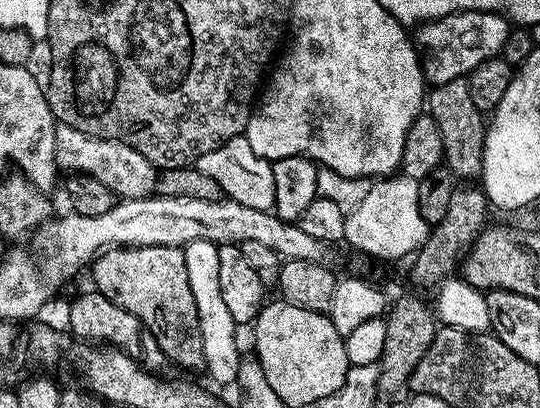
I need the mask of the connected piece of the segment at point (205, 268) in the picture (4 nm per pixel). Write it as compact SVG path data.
M197 239L183 246L182 251L185 256L185 268L189 272L189 288L193 288L193 300L197 304L197 316L201 324L201 340L205 347L205 360L207 361L206 373L211 373L211 378L215 382L234 383L239 376L241 353L239 354L239 338L235 335L237 324L233 316L229 316L229 307L225 305L225 300L221 300L221 283L217 276L219 246L209 240Z

